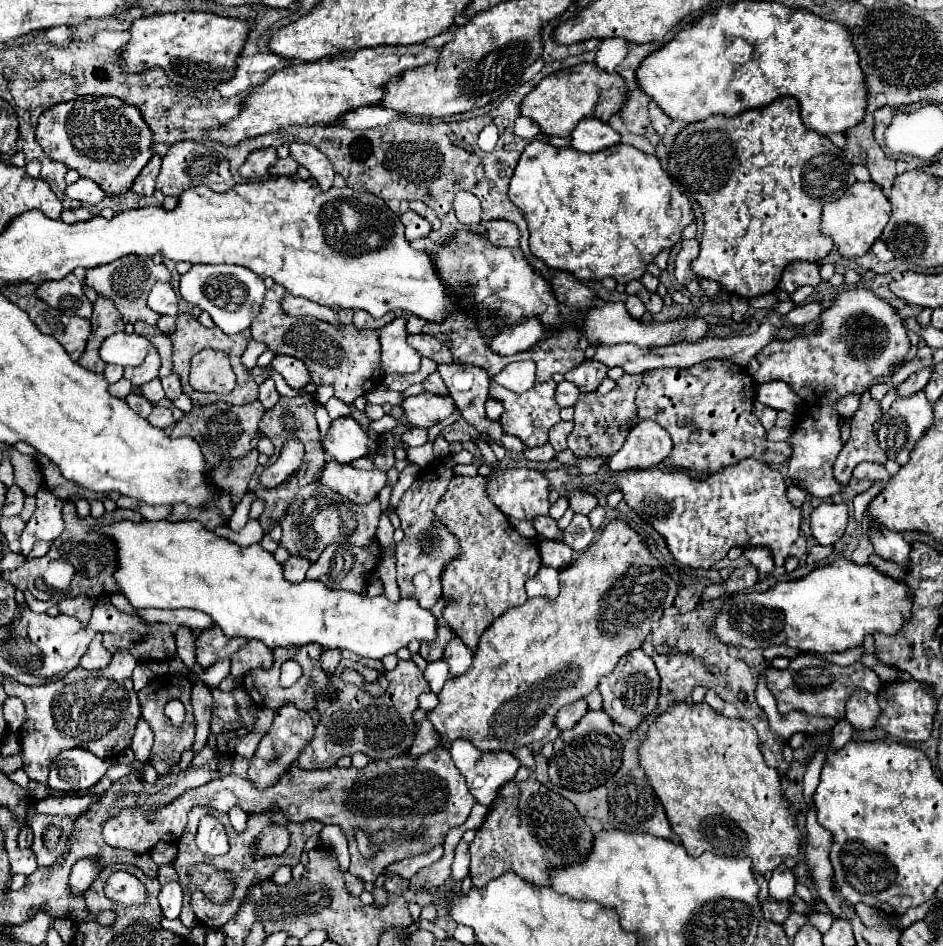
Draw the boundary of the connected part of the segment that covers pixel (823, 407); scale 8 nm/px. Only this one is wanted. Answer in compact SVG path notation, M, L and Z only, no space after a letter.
M867 289L839 293L831 307L819 315L817 325L819 331L813 335L773 339L765 345L757 353L759 369L753 379L781 379L803 399L795 415L793 433L787 439L793 447L789 457L789 479L809 495L827 499L843 489L833 477L833 463L843 447L839 437L841 415L835 411L835 403L851 393L863 395L879 377L889 375L897 363L905 361L911 343L897 309Z

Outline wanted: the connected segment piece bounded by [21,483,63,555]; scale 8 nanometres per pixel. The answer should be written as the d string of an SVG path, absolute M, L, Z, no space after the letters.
M43 483L41 489L37 491L37 507L21 535L23 555L29 555L29 551L37 541L55 541L63 533L61 509L63 509L63 501L55 497Z

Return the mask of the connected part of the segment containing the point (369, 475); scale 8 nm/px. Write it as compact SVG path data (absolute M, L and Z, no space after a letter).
M329 461L319 479L321 485L337 491L357 505L371 503L379 491L387 485L387 473L383 471L359 471L351 465Z

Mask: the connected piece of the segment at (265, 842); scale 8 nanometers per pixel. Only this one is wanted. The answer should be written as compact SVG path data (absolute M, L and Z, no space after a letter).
M277 825L265 829L257 841L257 849L261 855L279 855L287 849L287 845L289 845L289 833L285 833L285 829Z

